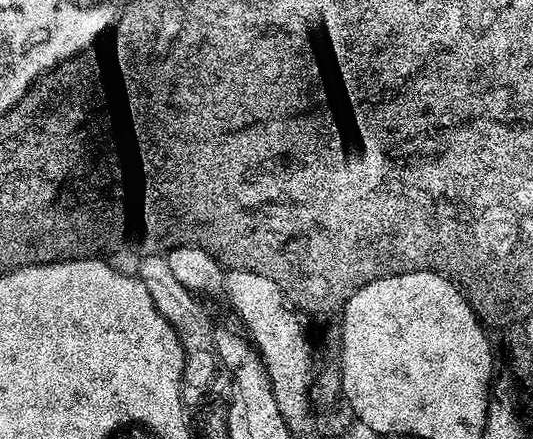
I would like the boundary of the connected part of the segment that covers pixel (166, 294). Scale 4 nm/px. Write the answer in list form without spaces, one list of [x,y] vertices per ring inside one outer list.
[[[163,254],[144,255],[137,267],[136,275],[140,282],[146,285],[147,292],[155,301],[155,307],[162,313],[162,317],[166,318],[166,321],[175,329],[183,349],[190,351],[188,369],[183,372],[181,395],[186,399],[191,398],[195,389],[198,389],[200,385],[205,385],[208,381],[212,367],[214,367],[214,355],[208,353],[216,348],[214,340],[216,333],[214,333],[212,321],[201,304],[203,302],[192,291],[186,289],[178,281],[178,277],[171,272],[167,258]]]

